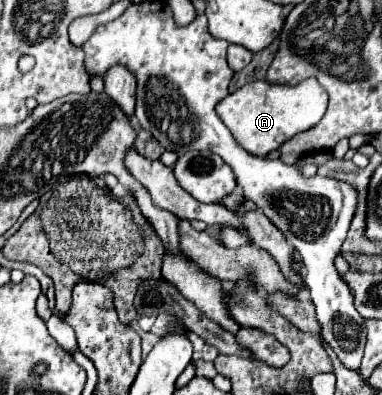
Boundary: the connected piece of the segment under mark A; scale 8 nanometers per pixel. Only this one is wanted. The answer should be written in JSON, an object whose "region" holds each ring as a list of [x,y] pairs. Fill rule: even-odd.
{"region":[[[308,78],[298,86],[284,86],[284,84],[270,84],[266,80],[256,80],[244,84],[242,88],[228,94],[218,106],[216,112],[246,152],[252,156],[266,156],[272,150],[278,150],[282,142],[296,136],[302,130],[318,124],[322,114],[328,106],[328,94],[322,90],[316,78]]]}

